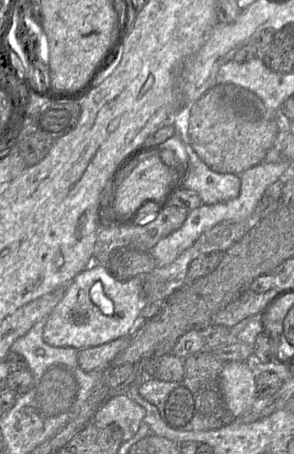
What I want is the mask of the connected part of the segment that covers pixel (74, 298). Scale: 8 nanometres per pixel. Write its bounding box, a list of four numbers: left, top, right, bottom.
[43,265,147,350]

